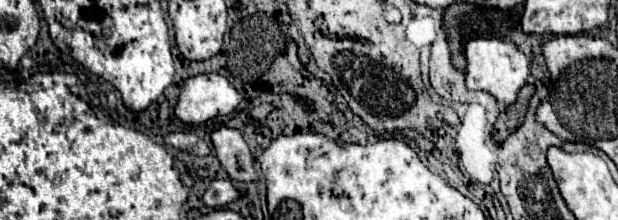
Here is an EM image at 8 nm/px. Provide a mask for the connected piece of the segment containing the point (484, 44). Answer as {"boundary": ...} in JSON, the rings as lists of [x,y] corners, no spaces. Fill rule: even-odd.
{"boundary":[[[472,39],[466,45],[466,65],[466,87],[474,91],[486,91],[502,105],[514,103],[530,73],[530,61],[526,55],[520,53],[516,45],[504,43],[500,39]]]}

